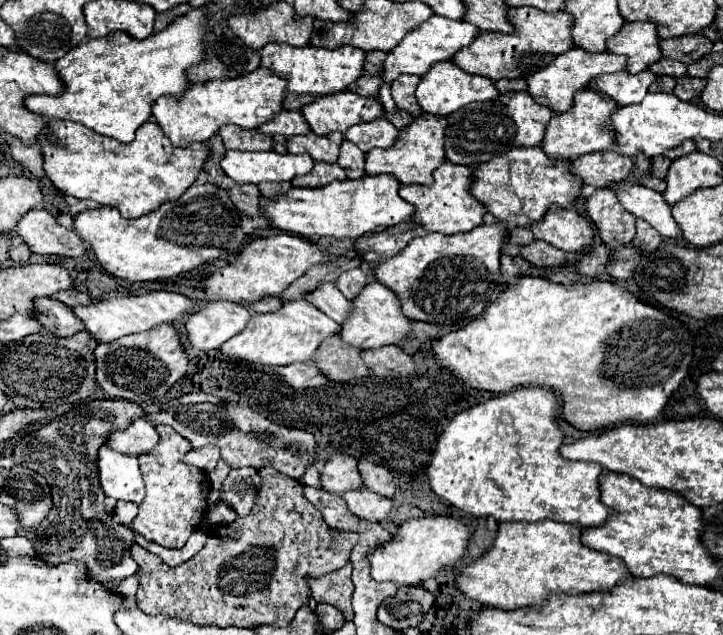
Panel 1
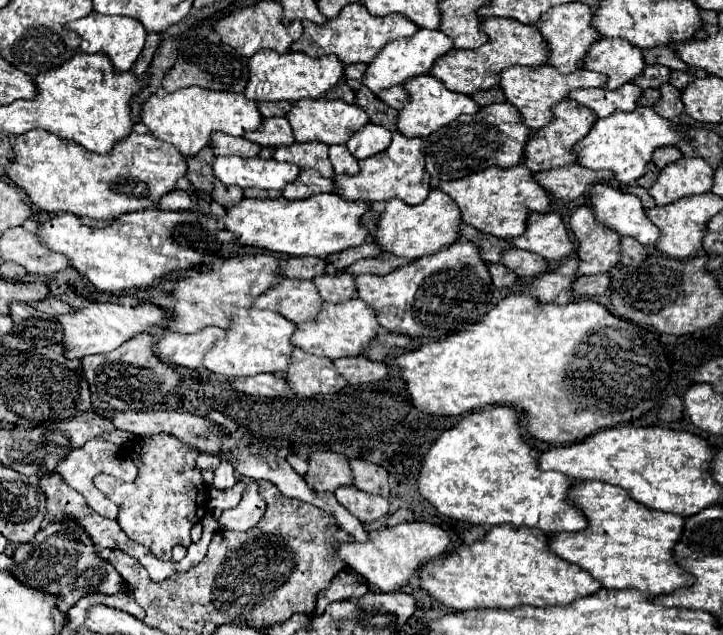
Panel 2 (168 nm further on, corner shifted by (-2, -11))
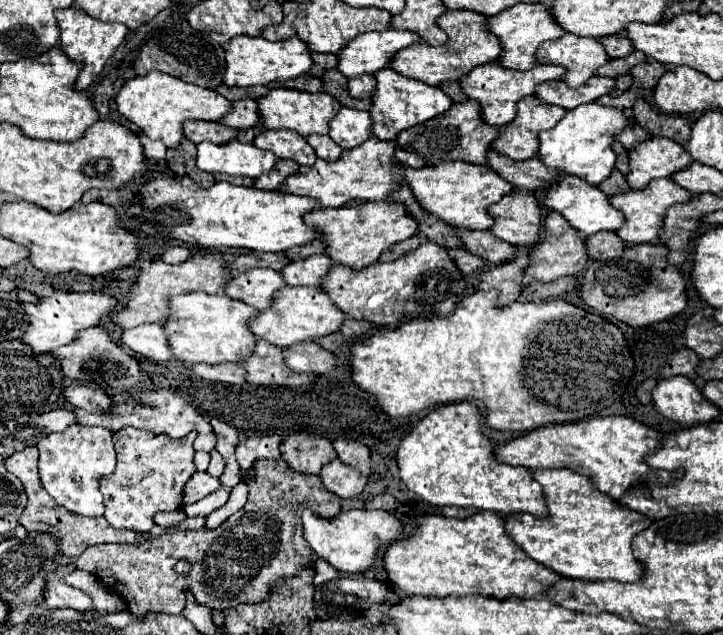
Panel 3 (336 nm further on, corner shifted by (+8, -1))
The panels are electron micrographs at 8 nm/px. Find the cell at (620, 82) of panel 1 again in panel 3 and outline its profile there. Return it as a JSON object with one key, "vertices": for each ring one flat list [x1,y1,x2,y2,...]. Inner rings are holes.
{"vertices":[[593,77,593,81,587,81,585,85,579,85,575,89,567,87,563,81,545,81,541,85,537,85,535,89,535,97,551,103,551,105,559,105,567,111,575,109,577,105,583,103,591,103,601,95,607,95,613,89,613,79,609,77]]}

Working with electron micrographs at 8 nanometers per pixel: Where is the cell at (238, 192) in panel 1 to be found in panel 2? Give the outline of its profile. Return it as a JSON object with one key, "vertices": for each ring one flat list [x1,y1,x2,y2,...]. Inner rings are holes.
{"vertices":[[215,181,211,197,213,197,213,201,221,203,223,207,231,207,231,205,245,199,245,195,243,195,243,191,239,191,239,187,227,187,227,185,219,183,219,181]]}

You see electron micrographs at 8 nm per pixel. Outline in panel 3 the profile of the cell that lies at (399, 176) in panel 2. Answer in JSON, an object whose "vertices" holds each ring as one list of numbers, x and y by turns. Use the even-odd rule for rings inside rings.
{"vertices":[[369,137,363,145,343,151,343,155,333,163,319,159,311,167,299,167,299,171,287,177,277,191,311,197,321,207,341,207,349,199,383,201,403,183,403,175,399,171,401,165,393,159,393,143,395,141,379,141,377,137]]}

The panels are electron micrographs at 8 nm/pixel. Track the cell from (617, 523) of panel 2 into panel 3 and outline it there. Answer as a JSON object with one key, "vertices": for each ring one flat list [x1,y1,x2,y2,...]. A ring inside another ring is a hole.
{"vertices":[[537,469,533,477,543,487,549,515,545,519,525,513,503,517,505,531,529,557,563,577,629,583,641,579,641,565,633,555,631,539,647,529,651,519,617,505,609,495,599,493,589,477,581,477,571,469]]}

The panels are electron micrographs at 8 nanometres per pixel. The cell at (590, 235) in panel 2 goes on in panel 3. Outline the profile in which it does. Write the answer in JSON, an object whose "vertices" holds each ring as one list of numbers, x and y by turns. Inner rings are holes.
{"vertices":[[549,213,547,219,543,221,545,227,545,237,541,237,541,241,529,251,529,265,525,269,525,275,529,279,535,281,543,281,549,283,553,279,565,277,565,275,577,275,587,267,587,253,585,253,585,241,579,237,577,229,573,229,563,217,561,213]]}

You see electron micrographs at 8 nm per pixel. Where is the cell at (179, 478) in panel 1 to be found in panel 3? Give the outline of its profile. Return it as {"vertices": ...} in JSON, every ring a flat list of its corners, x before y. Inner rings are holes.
{"vertices":[[123,427,113,433,113,445,117,449,117,467,109,477,99,481,105,497,103,517,115,529,147,533,155,527,155,513,175,511,181,507,183,485,197,471,193,463,193,433,183,439,171,439,167,435,153,435,135,427]]}

